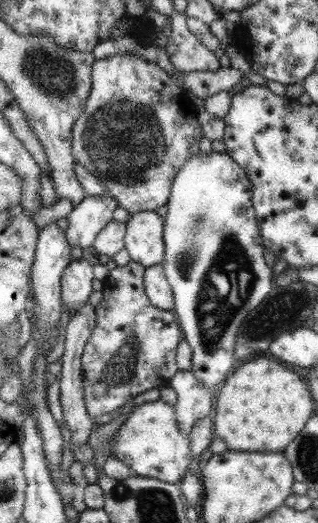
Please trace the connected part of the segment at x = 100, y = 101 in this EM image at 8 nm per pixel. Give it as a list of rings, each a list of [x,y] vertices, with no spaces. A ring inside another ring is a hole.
[[[128,52],[122,54],[115,54],[113,57],[106,57],[104,59],[98,59],[94,65],[92,65],[92,87],[88,95],[88,99],[85,101],[84,109],[81,111],[81,115],[77,117],[77,120],[73,123],[72,130],[72,156],[76,160],[79,166],[85,167],[90,175],[93,175],[100,183],[105,187],[105,191],[108,192],[116,201],[117,206],[125,209],[128,214],[136,212],[153,212],[156,207],[162,207],[166,205],[169,199],[169,193],[173,187],[174,176],[180,171],[180,168],[188,161],[190,157],[199,155],[198,153],[198,141],[202,137],[202,131],[200,131],[199,121],[196,121],[196,107],[189,102],[184,101],[184,91],[180,91],[179,87],[176,87],[176,83],[172,83],[171,79],[168,79],[168,75],[156,67],[154,63],[141,59],[135,54]]]

